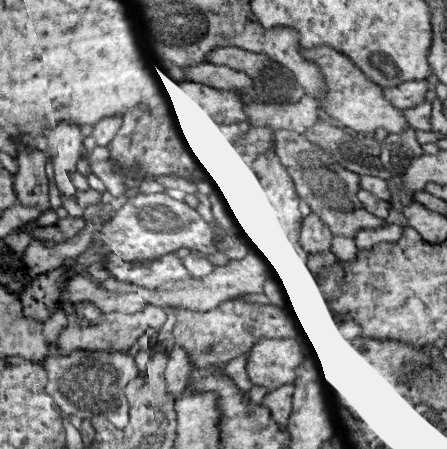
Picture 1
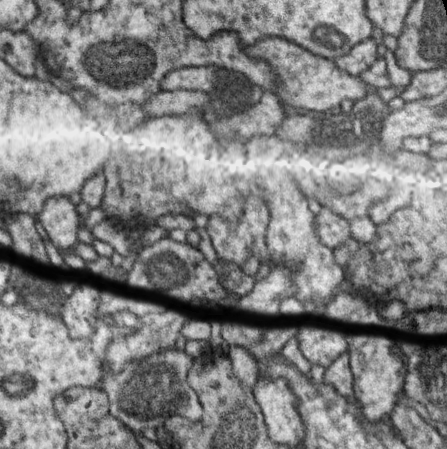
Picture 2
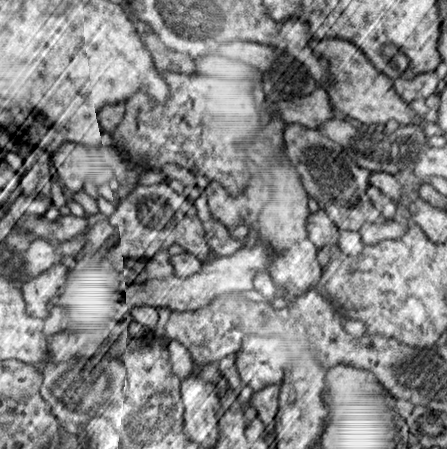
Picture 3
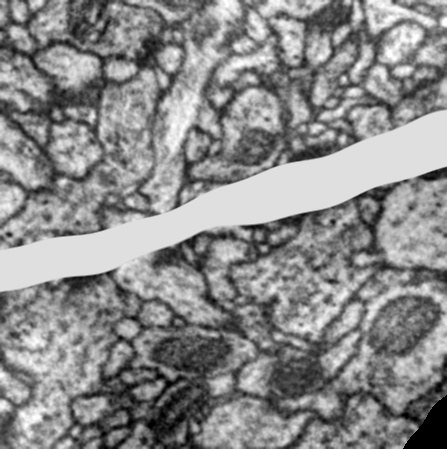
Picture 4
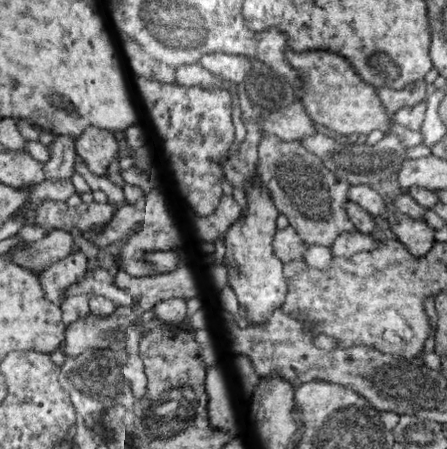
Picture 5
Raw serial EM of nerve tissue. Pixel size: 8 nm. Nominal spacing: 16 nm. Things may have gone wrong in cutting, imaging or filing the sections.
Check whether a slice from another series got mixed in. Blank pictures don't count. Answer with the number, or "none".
none

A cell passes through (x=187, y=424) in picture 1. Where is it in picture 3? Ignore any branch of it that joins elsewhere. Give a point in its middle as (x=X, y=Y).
(x=202, y=406)

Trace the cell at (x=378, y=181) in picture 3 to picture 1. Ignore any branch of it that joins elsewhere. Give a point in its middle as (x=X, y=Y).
(x=381, y=188)

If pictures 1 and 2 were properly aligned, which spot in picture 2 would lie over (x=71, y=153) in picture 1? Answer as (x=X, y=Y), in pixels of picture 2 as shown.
(x=69, y=226)

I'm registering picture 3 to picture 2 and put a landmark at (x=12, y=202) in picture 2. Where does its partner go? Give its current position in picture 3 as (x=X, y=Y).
(x=33, y=134)

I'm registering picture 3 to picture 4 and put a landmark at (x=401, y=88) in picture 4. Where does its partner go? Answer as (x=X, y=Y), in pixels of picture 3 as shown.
(x=30, y=155)

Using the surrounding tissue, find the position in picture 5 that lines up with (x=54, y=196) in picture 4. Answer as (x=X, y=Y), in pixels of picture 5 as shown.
(x=281, y=364)

